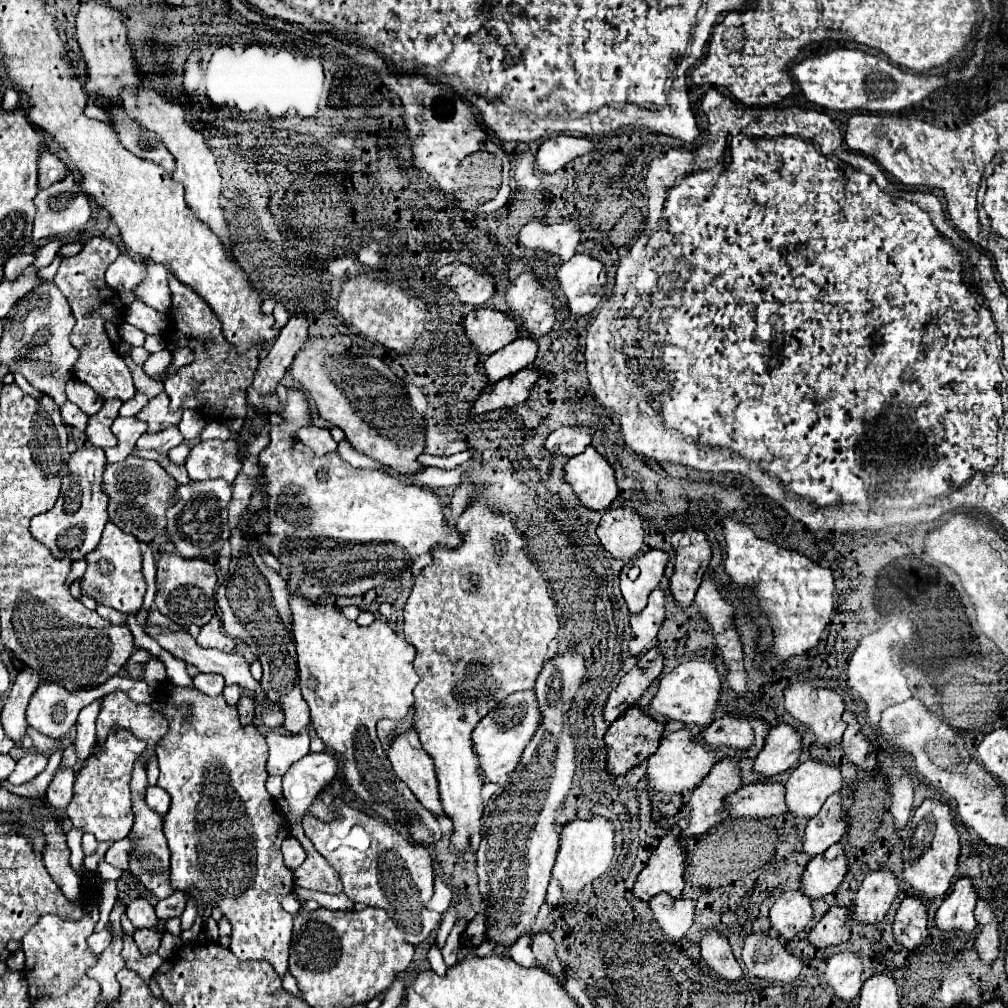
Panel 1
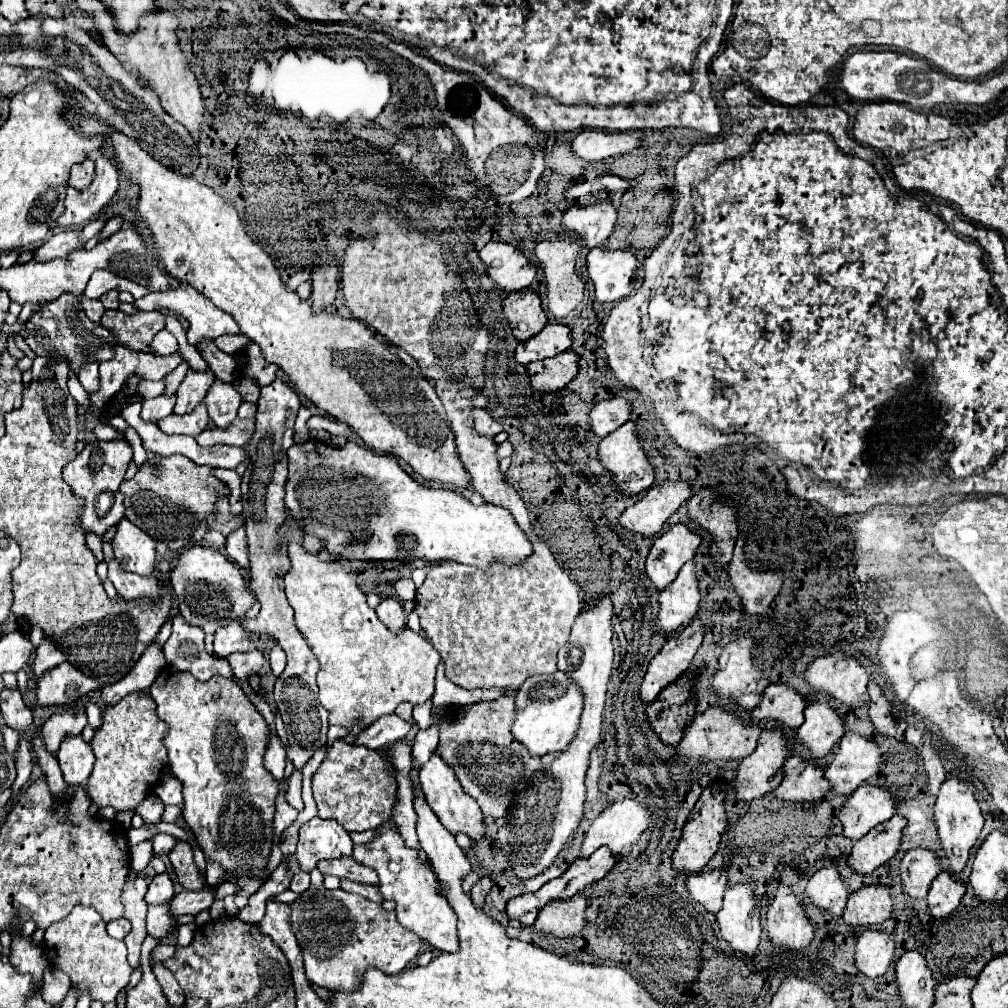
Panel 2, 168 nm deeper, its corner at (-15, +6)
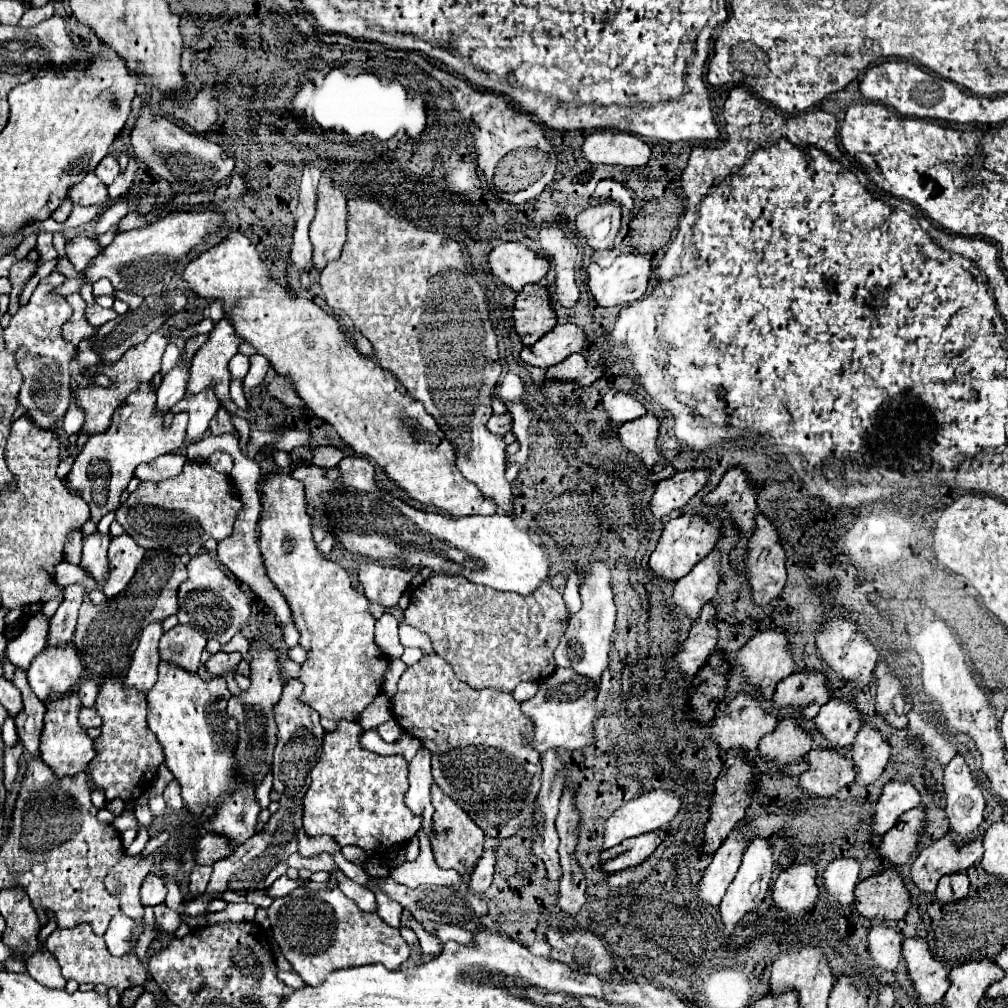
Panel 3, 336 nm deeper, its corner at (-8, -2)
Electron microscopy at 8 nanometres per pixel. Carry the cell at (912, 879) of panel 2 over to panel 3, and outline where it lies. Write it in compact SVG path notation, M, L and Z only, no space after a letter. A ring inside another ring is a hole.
M982 834L964 844L956 844L950 836L936 840L932 846L924 848L916 856L910 872L912 882L922 892L934 894L938 880L946 872L958 872L958 870L962 872L962 870L968 870L972 864L980 862L984 852L982 840L984 840Z

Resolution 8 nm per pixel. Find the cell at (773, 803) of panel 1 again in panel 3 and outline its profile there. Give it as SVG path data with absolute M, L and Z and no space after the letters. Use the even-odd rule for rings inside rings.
M834 748L810 750L806 760L810 768L800 776L800 788L812 796L834 796L858 776L854 762Z

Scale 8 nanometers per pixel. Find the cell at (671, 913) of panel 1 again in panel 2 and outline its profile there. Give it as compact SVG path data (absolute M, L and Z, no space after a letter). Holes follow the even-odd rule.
M713 870L713 872L701 872L689 876L685 888L697 904L701 904L711 914L717 914L721 910L725 882L727 882L727 874L723 870Z

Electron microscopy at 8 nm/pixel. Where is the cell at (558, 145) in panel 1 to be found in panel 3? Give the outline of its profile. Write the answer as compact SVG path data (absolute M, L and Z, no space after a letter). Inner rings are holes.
M594 132L586 138L582 152L592 164L620 164L620 166L644 166L652 148L638 136L628 132Z

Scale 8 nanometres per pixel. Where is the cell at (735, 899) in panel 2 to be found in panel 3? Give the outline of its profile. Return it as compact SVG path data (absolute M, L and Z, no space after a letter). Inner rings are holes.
M756 836L750 846L744 852L744 860L740 864L740 870L736 874L736 878L732 880L732 884L728 886L722 902L720 902L720 914L722 914L722 922L726 926L726 934L730 936L734 932L734 928L738 926L738 922L754 908L758 908L760 900L764 898L764 894L768 892L770 880L772 880L772 872L774 872L774 858L772 858L772 846L766 838Z

